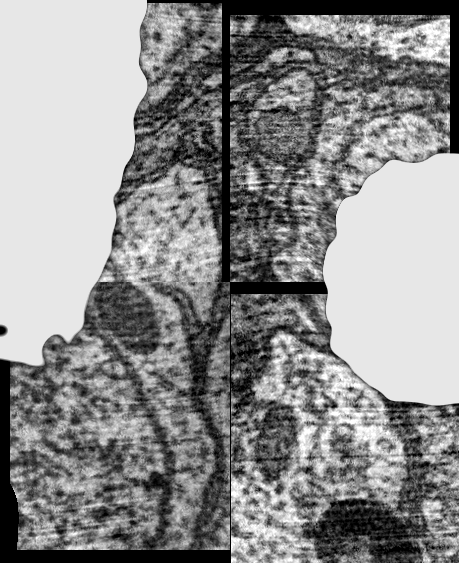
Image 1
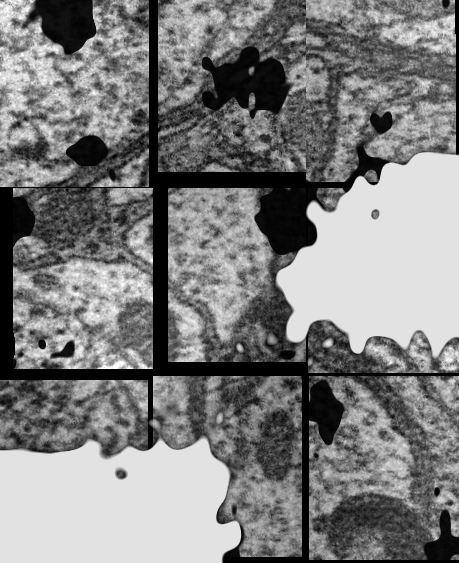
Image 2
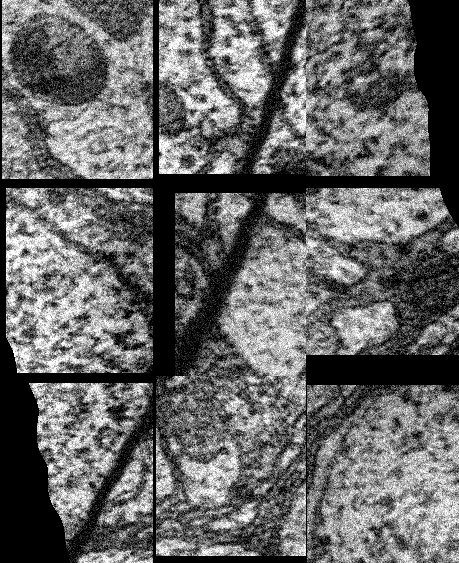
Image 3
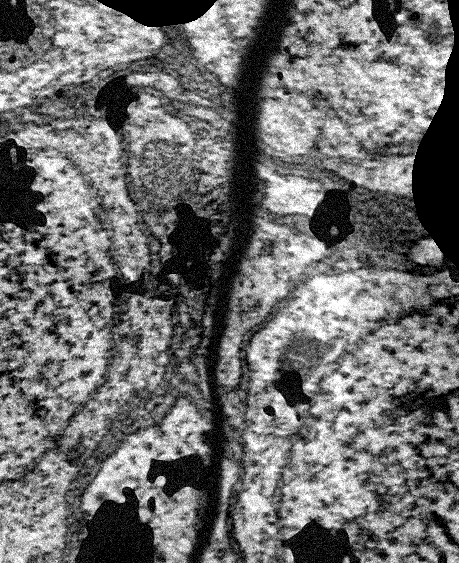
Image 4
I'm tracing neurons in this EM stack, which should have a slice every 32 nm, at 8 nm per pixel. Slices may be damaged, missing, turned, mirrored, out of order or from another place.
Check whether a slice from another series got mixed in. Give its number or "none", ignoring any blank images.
none

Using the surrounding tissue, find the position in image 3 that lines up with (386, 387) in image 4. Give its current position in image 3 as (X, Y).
(350, 119)

